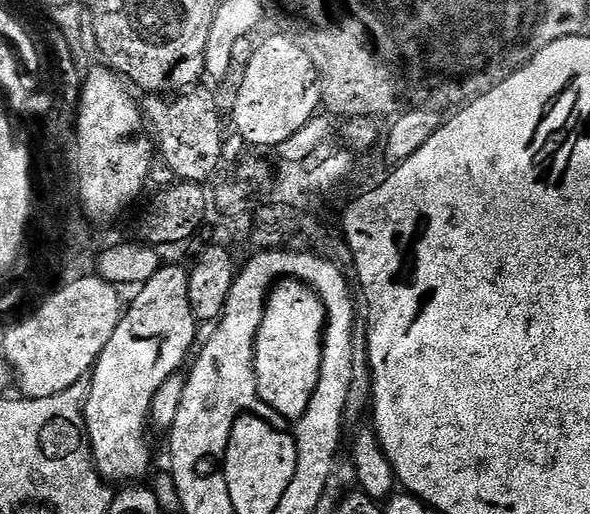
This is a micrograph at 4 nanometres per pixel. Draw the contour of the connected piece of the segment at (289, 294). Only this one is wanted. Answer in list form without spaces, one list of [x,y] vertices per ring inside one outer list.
[[[284,278],[271,289],[267,297],[265,314],[261,318],[261,330],[257,330],[255,343],[255,385],[259,391],[258,399],[264,400],[275,412],[288,416],[291,422],[298,421],[311,405],[313,392],[317,390],[317,382],[321,378],[321,362],[323,361],[323,329],[327,326],[327,311],[323,308],[323,300],[315,293],[315,289],[301,280]]]

